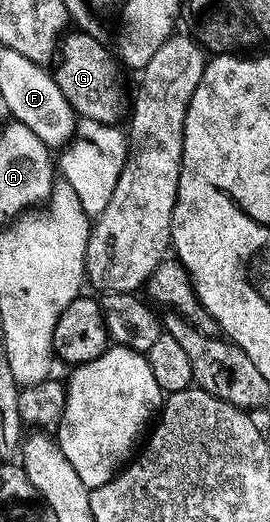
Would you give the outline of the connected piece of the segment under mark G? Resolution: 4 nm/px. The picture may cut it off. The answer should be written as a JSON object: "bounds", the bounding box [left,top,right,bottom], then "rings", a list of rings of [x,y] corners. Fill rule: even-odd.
{"bounds":[52,29,122,125],"rings":[[[77,29],[71,30],[61,40],[60,54],[56,59],[58,68],[53,68],[52,74],[54,80],[60,85],[60,93],[66,98],[70,108],[74,110],[75,116],[114,125],[119,122],[117,119],[122,115],[122,79],[118,76],[118,67],[114,64],[114,59],[110,56],[106,45],[103,40],[93,39],[92,36]]]}

